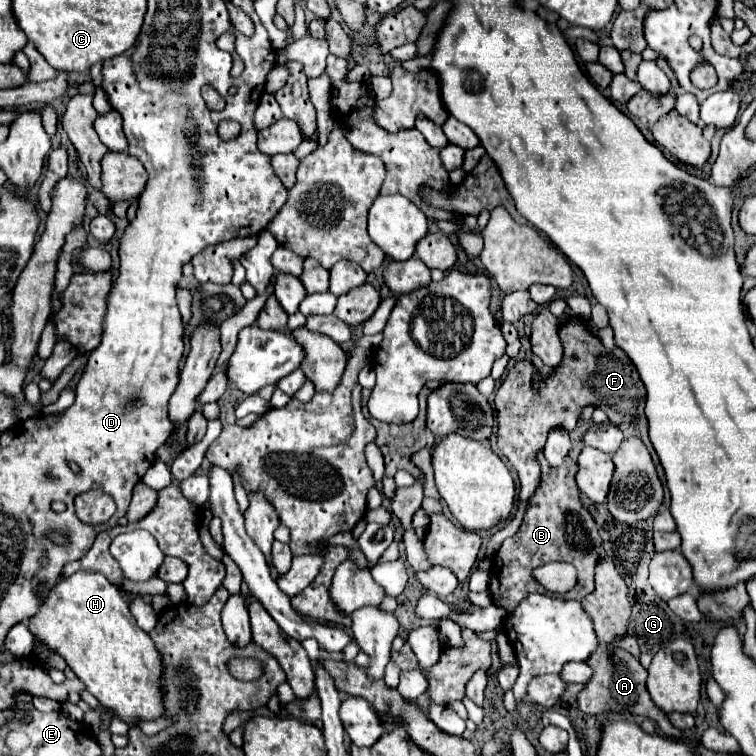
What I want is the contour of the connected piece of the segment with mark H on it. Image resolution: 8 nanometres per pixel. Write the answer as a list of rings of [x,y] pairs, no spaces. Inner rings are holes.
[[[75,572],[69,578],[59,578],[59,582],[47,592],[47,596],[41,598],[41,608],[37,610],[37,614],[29,618],[29,630],[51,652],[57,652],[67,662],[75,676],[85,682],[87,690],[103,706],[111,708],[113,714],[117,714],[127,724],[133,726],[139,720],[157,720],[159,716],[163,716],[161,656],[149,634],[135,624],[125,594],[101,572]]]

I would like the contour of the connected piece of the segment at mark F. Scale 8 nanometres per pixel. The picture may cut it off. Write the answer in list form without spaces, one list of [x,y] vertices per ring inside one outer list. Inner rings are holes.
[[[579,318],[563,324],[563,328],[559,328],[559,336],[565,348],[565,358],[555,368],[555,374],[543,380],[543,386],[539,392],[533,392],[531,388],[535,366],[523,360],[523,362],[517,362],[507,372],[503,384],[495,394],[495,408],[497,408],[497,420],[499,420],[497,444],[503,456],[511,462],[511,466],[517,472],[517,478],[521,482],[521,492],[519,492],[521,502],[514,517],[499,532],[491,536],[485,550],[487,560],[493,560],[503,540],[512,537],[522,524],[525,504],[539,484],[539,462],[535,456],[537,456],[537,450],[545,446],[547,432],[553,426],[561,426],[571,432],[579,420],[581,410],[589,404],[593,404],[595,408],[601,408],[609,416],[609,420],[619,428],[645,426],[643,408],[645,408],[647,394],[629,356],[621,348],[615,348],[615,350],[603,348],[599,338],[595,338]],[[639,418],[643,418],[643,424],[637,424]]]

